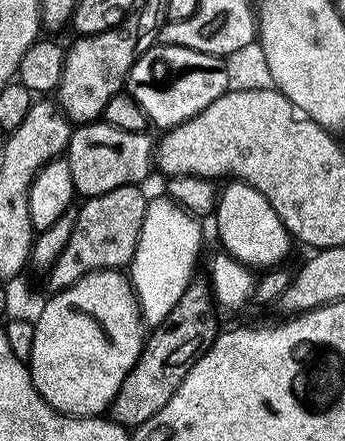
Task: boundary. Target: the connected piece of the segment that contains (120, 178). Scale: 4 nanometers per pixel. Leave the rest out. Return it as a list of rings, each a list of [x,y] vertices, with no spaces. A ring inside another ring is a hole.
[[[105,122],[83,123],[74,128],[68,159],[75,193],[79,197],[91,200],[97,196],[112,194],[112,190],[145,185],[144,182],[149,178],[150,171],[153,173],[156,168],[156,140],[146,132],[129,133],[128,130],[118,129]]]

